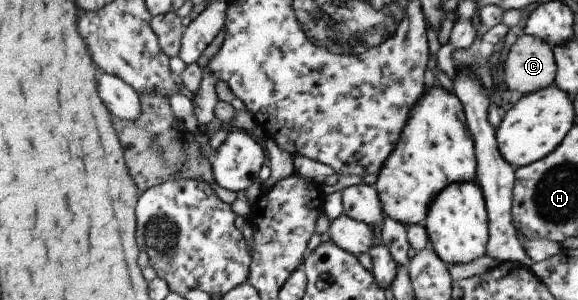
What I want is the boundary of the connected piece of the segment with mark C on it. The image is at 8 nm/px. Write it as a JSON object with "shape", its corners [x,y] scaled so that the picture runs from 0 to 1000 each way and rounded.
{"shape":[[[905,113],[881,170],[872,273],[881,300],[913,317],[960,273],[965,200],[958,157],[939,130]]]}

